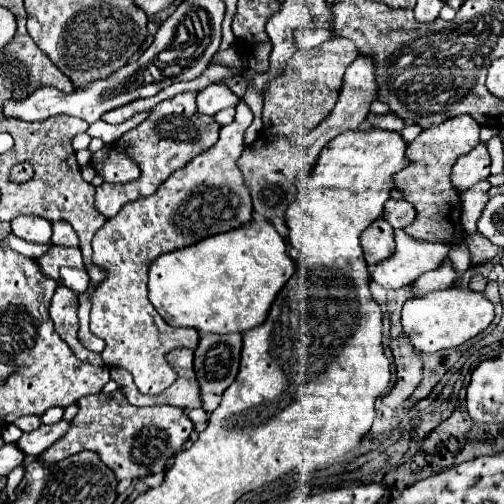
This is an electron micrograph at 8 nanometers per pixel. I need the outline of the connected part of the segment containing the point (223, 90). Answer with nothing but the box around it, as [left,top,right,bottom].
[198,83,240,115]

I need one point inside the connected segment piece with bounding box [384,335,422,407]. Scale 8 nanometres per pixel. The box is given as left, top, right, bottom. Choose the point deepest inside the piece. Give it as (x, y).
(408, 365)

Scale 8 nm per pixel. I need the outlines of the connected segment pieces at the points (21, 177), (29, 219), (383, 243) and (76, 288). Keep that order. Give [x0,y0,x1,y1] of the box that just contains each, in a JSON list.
[[12,161,34,183],[12,215,52,243],[362,219,394,265],[60,267,88,295]]

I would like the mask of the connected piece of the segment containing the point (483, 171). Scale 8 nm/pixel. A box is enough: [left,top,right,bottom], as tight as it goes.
[452,143,490,193]

